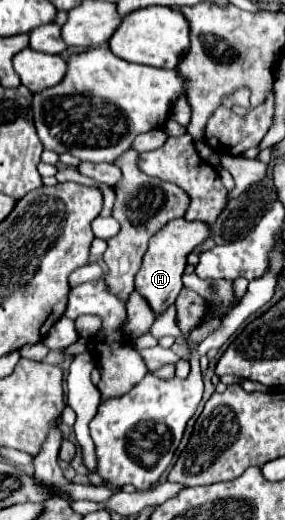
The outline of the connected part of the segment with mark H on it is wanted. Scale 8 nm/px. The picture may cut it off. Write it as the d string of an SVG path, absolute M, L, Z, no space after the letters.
M176 218L168 222L160 232L152 236L152 242L148 246L148 252L144 256L142 268L136 274L136 290L144 298L148 298L148 304L152 304L152 310L156 310L156 316L160 316L170 304L176 302L180 290L182 290L182 274L186 268L188 254L202 244L210 236L210 226L204 222L190 222L186 218Z

